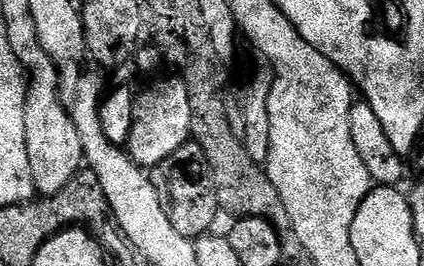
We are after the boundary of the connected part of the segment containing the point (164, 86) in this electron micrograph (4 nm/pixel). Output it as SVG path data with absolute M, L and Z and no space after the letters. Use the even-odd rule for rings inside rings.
M181 78L162 80L138 94L134 103L134 122L126 148L135 163L151 170L189 141L193 131L194 109L190 90Z

